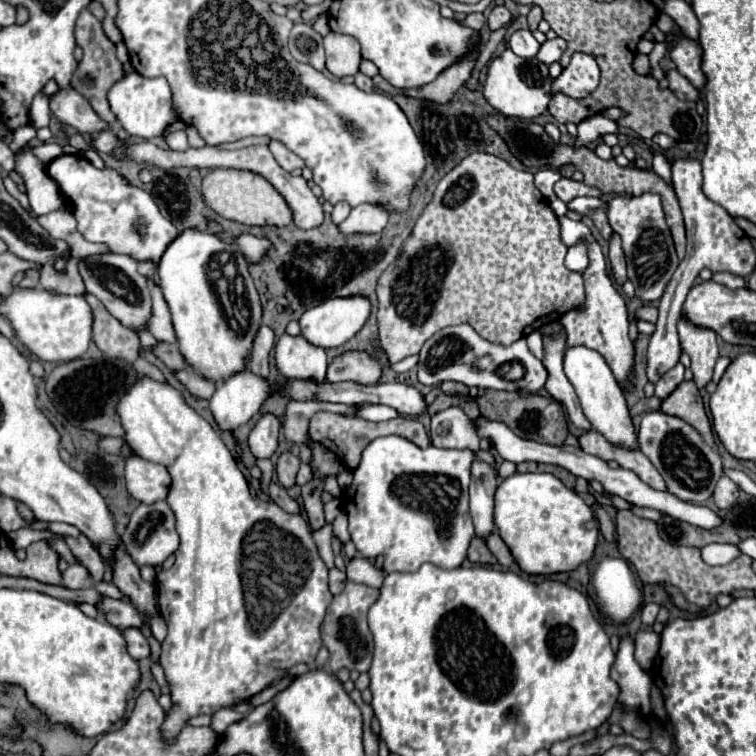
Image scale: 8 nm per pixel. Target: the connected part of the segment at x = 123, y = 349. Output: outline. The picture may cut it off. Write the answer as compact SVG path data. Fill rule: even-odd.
M86 294L88 304L94 310L94 330L92 338L96 346L108 356L108 358L122 358L128 362L134 362L140 358L140 338L136 332L130 332L128 328L122 328L110 312L106 312L104 304L96 298Z

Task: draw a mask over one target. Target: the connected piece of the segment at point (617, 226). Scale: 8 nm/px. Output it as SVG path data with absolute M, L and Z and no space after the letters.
M642 194L642 196L614 196L606 200L606 218L614 232L622 238L622 248L628 264L628 278L636 286L636 296L642 298L644 304L660 300L666 284L678 268L678 256L674 250L674 240L670 228L666 224L666 216L662 210L662 198L658 194Z

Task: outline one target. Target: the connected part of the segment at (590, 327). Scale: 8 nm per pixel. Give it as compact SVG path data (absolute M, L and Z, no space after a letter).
M588 238L588 256L590 256L590 264L582 272L584 288L586 288L586 312L568 312L566 314L568 340L566 340L564 350L576 348L576 346L586 346L586 348L600 352L606 358L608 366L612 368L620 386L626 388L628 374L630 374L632 362L634 362L634 348L632 348L632 340L628 338L628 326L630 326L628 308L626 308L622 294L616 290L614 280L610 278L610 274L606 270L606 258L594 238Z

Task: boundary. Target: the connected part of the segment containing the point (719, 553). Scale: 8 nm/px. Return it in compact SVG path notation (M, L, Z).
M708 544L702 548L702 558L708 564L728 564L738 556L738 548L734 544Z

